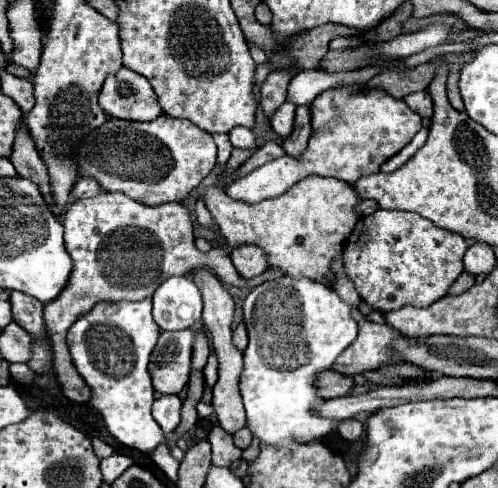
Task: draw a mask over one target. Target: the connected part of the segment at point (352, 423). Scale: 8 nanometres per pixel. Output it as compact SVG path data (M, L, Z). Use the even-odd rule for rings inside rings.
M346 419L346 421L342 421L342 427L338 427L338 433L346 441L360 441L360 437L364 435L364 427L356 419Z

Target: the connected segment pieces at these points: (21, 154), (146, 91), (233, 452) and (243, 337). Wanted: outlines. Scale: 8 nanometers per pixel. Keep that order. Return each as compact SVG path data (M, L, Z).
M20 125L16 129L16 141L12 145L10 161L16 167L16 173L18 175L34 181L40 187L46 203L50 205L52 201L50 201L50 189L48 189L48 171L46 171L42 159L38 157L36 147L34 147L34 141L30 139L28 129L24 125Z
M126 67L116 75L108 75L98 103L114 119L154 121L164 115L148 79Z
M218 423L212 425L208 433L208 441L212 445L212 463L214 465L232 465L242 457L242 449L238 449L232 441L232 435L228 435Z
M240 321L240 325L238 325L236 331L232 333L232 343L234 343L240 351L246 349L246 345L248 345L248 333L246 333L246 325L244 325L244 321Z

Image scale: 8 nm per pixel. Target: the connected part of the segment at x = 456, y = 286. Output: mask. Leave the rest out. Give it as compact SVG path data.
M462 273L462 275L450 285L450 289L448 289L446 295L462 295L462 293L468 291L474 283L476 283L476 277L472 277L472 275L468 275L468 273Z

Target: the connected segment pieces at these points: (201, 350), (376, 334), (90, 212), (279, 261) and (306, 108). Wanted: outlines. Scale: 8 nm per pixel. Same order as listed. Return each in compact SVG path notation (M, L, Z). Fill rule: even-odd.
M198 331L198 339L194 343L194 353L192 353L192 369L202 371L206 361L208 361L208 355L210 355L208 339L206 339L206 335L202 331Z
M358 311L354 319L360 325L358 339L338 357L338 361L332 367L334 371L354 377L386 365L404 363L404 357L392 347L392 343L400 337L412 341L412 337L400 333L388 323L372 323L366 317L362 317Z
M102 191L92 199L74 201L64 213L64 245L72 257L72 273L62 289L62 293L46 303L44 307L44 323L52 335L54 349L54 365L58 383L68 401L84 405L90 399L90 389L84 379L78 375L70 351L66 345L68 327L82 315L86 315L100 301L142 301L154 295L156 287L162 285L164 279L172 275L188 275L190 271L210 267L218 275L220 281L230 283L234 287L254 289L260 283L284 277L282 269L268 269L252 279L238 275L234 265L230 263L226 249L216 249L208 253L200 253L194 247L194 227L190 211L184 203L162 203L158 207L144 205L126 193ZM142 275L152 275L152 281L146 281Z
M318 175L304 177L278 199L266 199L250 207L236 203L216 185L204 187L198 199L202 199L212 217L216 217L222 237L230 247L238 247L238 243L258 243L268 253L270 267L282 267L290 277L306 275L322 283L330 283L330 261L352 233L358 221L354 207L360 201L348 183Z
M300 105L296 109L296 121L294 121L294 131L290 139L282 141L282 147L286 155L290 157L300 157L302 151L306 151L308 139L312 135L312 123L310 123L310 105Z

